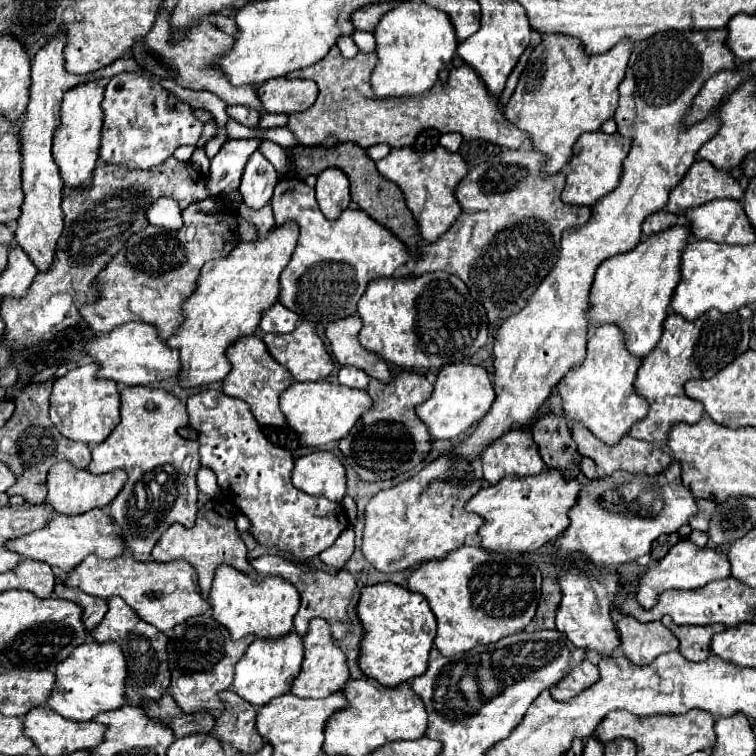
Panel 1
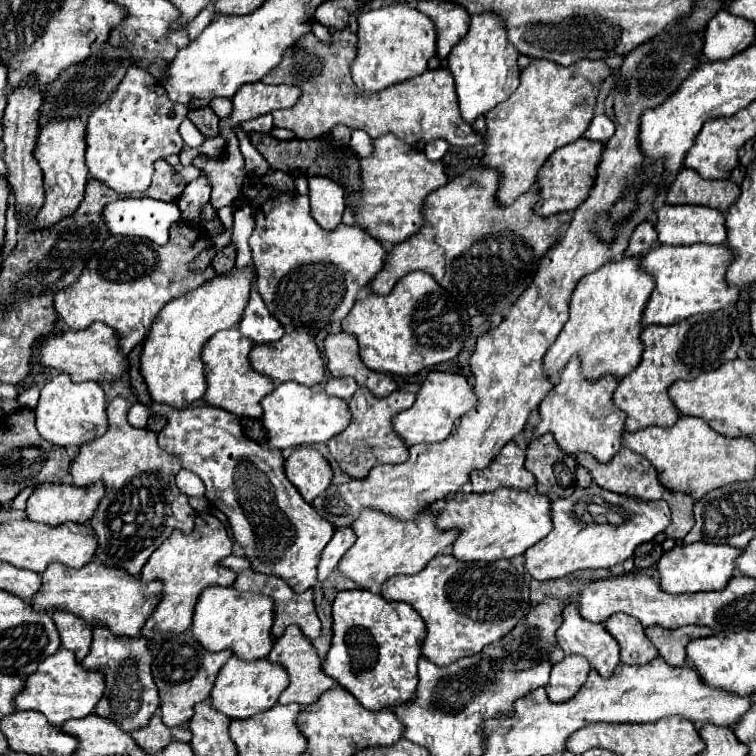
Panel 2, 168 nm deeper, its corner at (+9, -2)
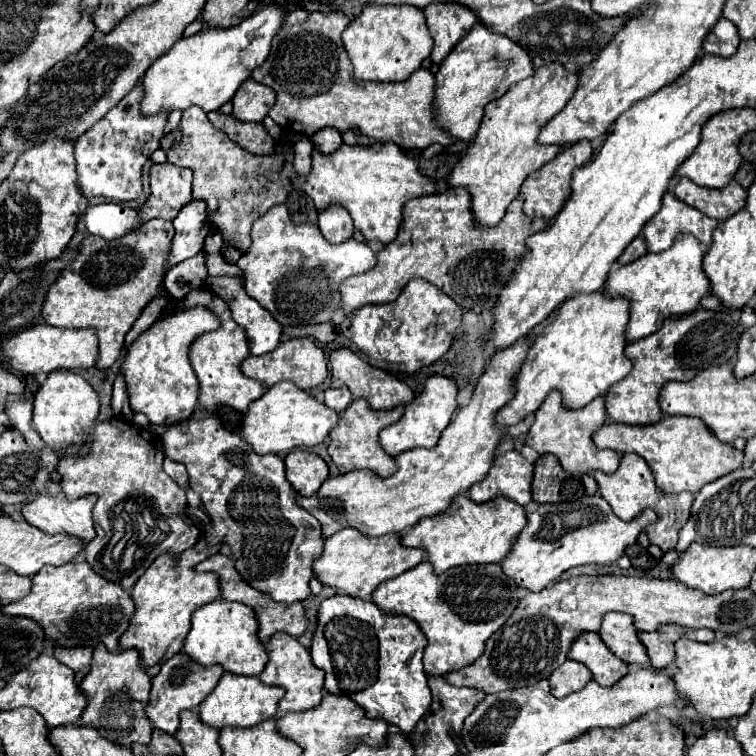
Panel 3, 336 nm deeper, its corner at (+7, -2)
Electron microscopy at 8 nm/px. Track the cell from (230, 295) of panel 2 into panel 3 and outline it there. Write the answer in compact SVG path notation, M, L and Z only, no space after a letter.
M194 306L188 310L180 310L172 318L160 318L148 330L144 330L128 348L126 360L122 364L132 410L146 414L152 424L160 426L170 426L190 418L200 394L198 378L188 358L190 346L200 334L216 330L218 326L220 318L212 310Z

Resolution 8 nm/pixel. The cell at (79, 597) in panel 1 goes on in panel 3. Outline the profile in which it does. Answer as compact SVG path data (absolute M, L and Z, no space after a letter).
M80 646L80 648L54 648L54 656L62 660L68 668L74 670L76 682L82 682L82 678L90 672L90 658L92 658L92 648Z

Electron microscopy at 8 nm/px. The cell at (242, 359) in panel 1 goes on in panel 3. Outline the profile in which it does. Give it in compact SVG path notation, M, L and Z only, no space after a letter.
M202 286L198 290L192 290L184 298L184 306L186 308L206 306L214 314L218 314L218 318L222 322L218 330L198 336L198 340L192 342L192 346L190 346L190 364L196 372L196 376L198 376L198 382L200 382L200 398L198 398L200 406L206 408L206 410L214 410L218 406L230 406L238 412L246 412L250 402L260 398L266 392L266 388L258 380L252 380L252 378L244 376L242 370L240 370L242 360L250 354L244 330L232 320L230 308L224 304L224 300L220 300L212 292L208 292L206 286Z

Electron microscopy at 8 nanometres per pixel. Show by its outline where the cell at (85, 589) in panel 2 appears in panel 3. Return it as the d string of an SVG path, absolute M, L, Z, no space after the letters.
M74 560L64 566L44 566L34 578L32 578L32 590L22 600L10 602L4 606L4 612L8 616L26 616L32 620L38 620L48 636L48 642L58 646L96 646L98 642L104 642L104 646L112 652L118 652L118 640L122 632L128 628L130 618L136 612L136 604L128 590L124 590L118 582L104 580L96 572L92 572L90 564L86 560Z

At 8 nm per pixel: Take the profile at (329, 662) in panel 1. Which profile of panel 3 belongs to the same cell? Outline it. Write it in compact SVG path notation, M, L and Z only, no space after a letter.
M286 632L274 634L270 642L266 644L266 650L268 650L270 660L258 678L264 684L276 684L276 686L286 688L286 694L280 700L280 710L282 712L302 712L302 710L310 710L318 706L324 696L324 670L312 664L310 652L294 636Z

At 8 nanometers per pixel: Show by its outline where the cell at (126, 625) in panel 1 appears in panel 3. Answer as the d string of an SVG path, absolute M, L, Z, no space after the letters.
M96 644L90 672L82 680L80 688L88 696L88 706L82 712L82 724L94 726L104 738L114 740L120 746L150 742L152 722L146 716L144 706L150 698L152 676L140 666L140 656L136 648L110 652L104 648L104 644Z

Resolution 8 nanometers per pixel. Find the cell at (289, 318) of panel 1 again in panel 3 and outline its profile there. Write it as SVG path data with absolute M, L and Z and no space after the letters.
M218 276L218 278L208 278L206 284L208 284L208 290L212 290L216 296L220 296L230 306L234 322L246 330L250 354L260 356L260 354L266 354L278 346L282 326L270 316L268 310L260 308L260 304L248 296L248 292L244 290L244 280L246 280L246 276Z

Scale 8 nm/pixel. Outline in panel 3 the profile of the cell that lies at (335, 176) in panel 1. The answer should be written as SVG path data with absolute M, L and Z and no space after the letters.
M330 204L322 212L318 212L318 226L326 240L340 244L352 236L352 218L340 204Z

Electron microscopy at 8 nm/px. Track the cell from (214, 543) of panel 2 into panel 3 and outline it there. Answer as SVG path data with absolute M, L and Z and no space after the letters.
M198 540L192 548L174 556L162 552L150 568L140 576L132 588L132 598L136 602L136 614L130 620L128 630L120 638L120 648L136 648L140 652L140 662L150 676L156 676L160 664L182 650L184 638L190 630L190 616L202 604L220 598L220 580L216 572L194 572L194 566L212 554L220 552L222 544L206 544Z

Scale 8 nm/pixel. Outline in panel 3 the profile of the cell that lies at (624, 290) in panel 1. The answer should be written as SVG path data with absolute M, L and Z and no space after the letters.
M604 290L576 294L568 298L558 316L536 336L528 358L516 378L516 394L498 414L502 426L512 426L526 414L540 408L552 390L560 390L568 408L582 408L592 398L602 396L612 384L626 378L632 370L632 360L626 356L626 324L628 300L612 298Z

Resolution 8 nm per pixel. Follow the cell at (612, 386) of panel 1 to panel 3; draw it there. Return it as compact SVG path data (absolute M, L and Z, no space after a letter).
M550 392L548 398L542 402L542 406L536 410L536 420L530 426L526 444L532 446L538 454L548 454L548 452L554 454L568 472L576 474L584 474L590 470L602 470L606 474L614 472L620 464L620 454L614 450L602 450L592 442L592 434L604 424L608 424L608 414L604 404L606 404L604 396L598 396L584 408L572 410L564 406L560 392Z

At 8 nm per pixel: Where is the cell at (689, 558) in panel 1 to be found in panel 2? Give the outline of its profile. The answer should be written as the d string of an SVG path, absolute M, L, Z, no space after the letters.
M684 544L674 546L672 550L664 552L658 562L658 572L662 580L662 588L668 594L686 594L686 592L712 592L726 588L728 580L734 576L736 558L742 554L740 548L730 544Z

